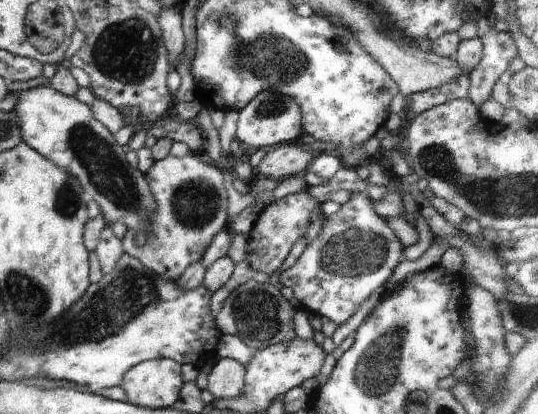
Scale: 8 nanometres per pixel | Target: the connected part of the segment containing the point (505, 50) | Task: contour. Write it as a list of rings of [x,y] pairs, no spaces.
[[[492,21],[491,26],[492,27],[487,31],[487,34],[480,38],[483,45],[483,57],[481,58],[479,65],[477,65],[474,70],[467,73],[469,81],[471,81],[471,87],[469,87],[469,99],[477,107],[479,107],[483,101],[487,101],[487,99],[491,97],[493,86],[499,80],[499,76],[507,69],[507,67],[509,67],[513,59],[518,57],[518,51],[510,32],[497,31],[497,29],[493,27]]]

